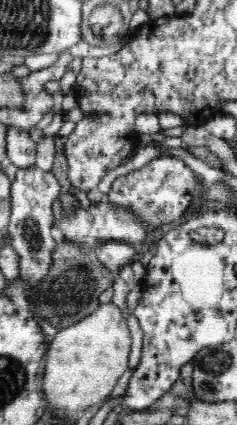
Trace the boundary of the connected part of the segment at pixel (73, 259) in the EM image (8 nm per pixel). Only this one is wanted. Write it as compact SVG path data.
M57 238L50 271L42 278L44 281L26 291L26 299L30 298L30 313L35 319L46 318L57 330L66 329L90 315L100 305L98 296L105 289L112 288L116 280L114 274L96 258L95 251L63 238Z

